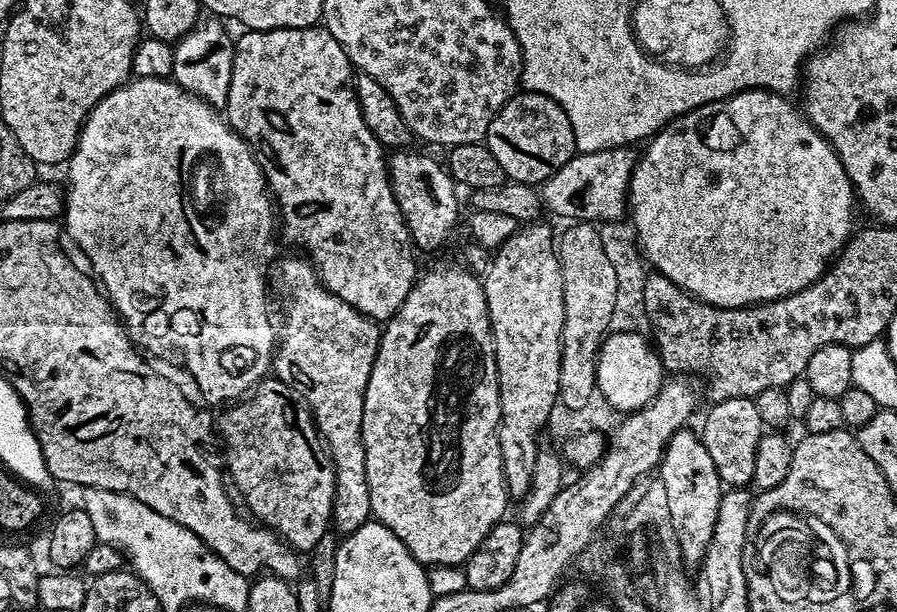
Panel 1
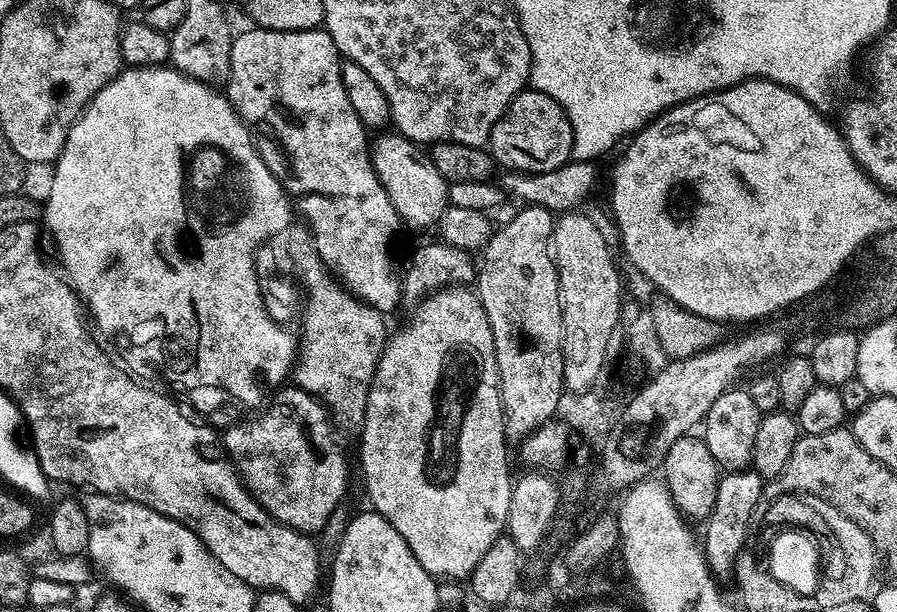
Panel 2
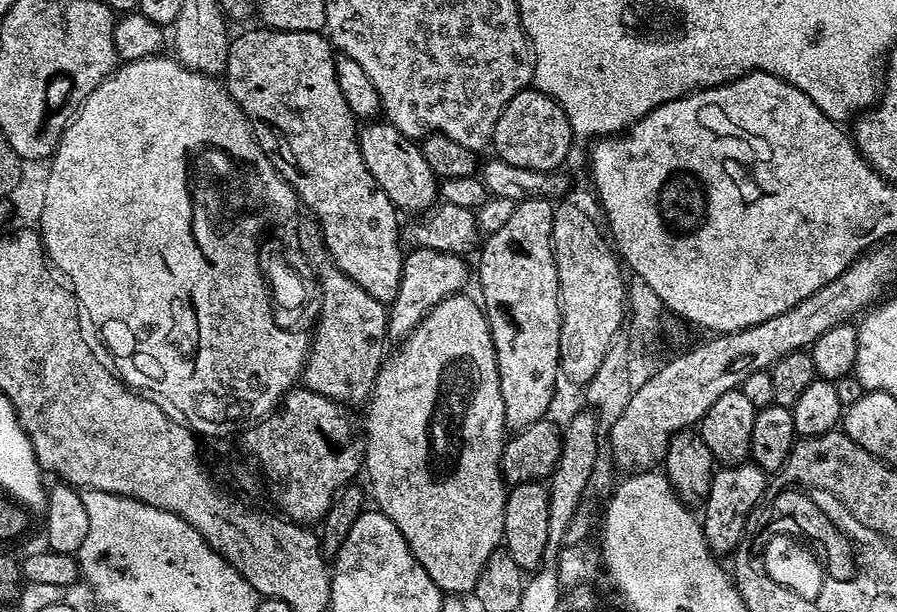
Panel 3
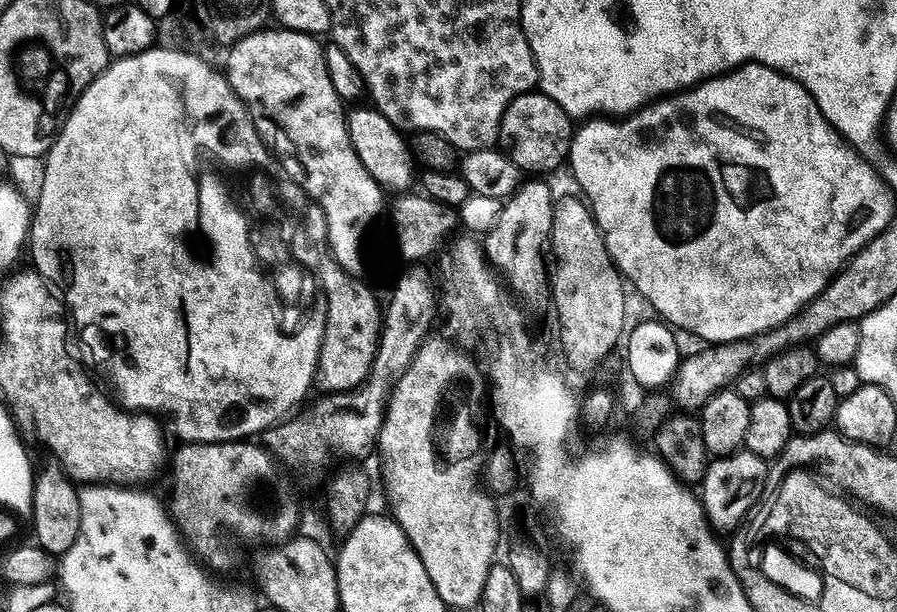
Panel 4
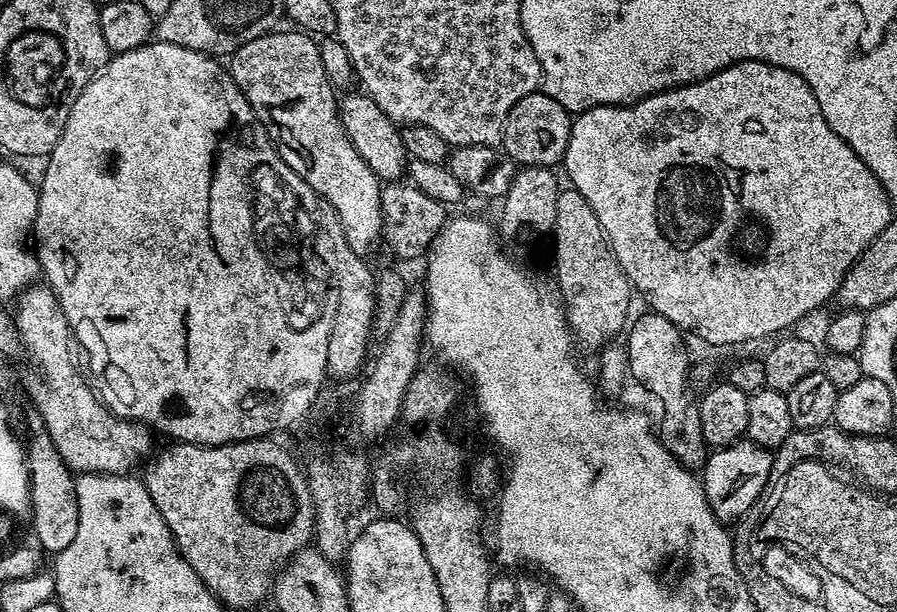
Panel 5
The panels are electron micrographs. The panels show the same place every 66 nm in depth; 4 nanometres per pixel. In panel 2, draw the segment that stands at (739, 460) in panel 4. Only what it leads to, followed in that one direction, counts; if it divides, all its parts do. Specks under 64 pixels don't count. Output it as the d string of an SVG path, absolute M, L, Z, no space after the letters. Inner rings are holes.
M751 470L743 472L724 472L714 498L712 513L708 516L702 536L704 561L708 564L717 581L731 581L736 570L736 559L748 537L748 527L752 521L752 512L762 502L765 480Z

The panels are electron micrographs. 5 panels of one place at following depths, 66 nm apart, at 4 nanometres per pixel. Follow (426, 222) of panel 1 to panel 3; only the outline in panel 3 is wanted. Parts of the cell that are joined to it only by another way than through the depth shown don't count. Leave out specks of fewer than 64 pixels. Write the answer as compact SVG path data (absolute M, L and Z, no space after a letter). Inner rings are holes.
M387 122L365 123L358 135L366 170L370 170L377 186L397 210L424 214L437 203L438 179L427 165L421 145L413 137L402 134L402 130Z

